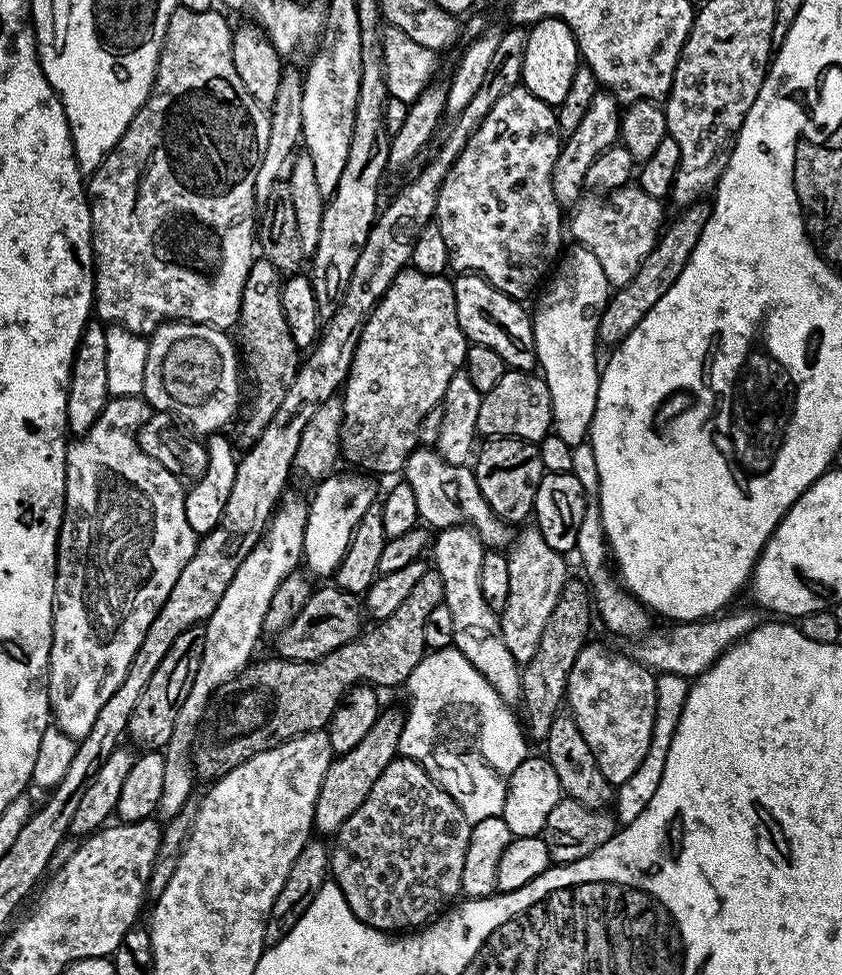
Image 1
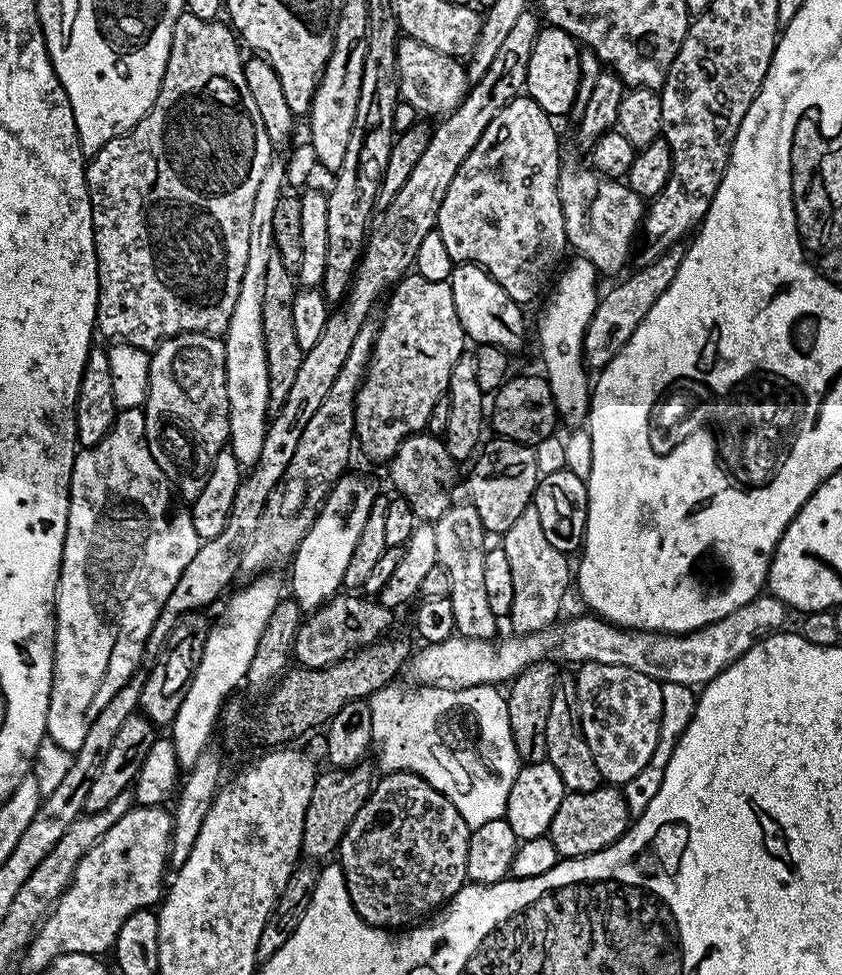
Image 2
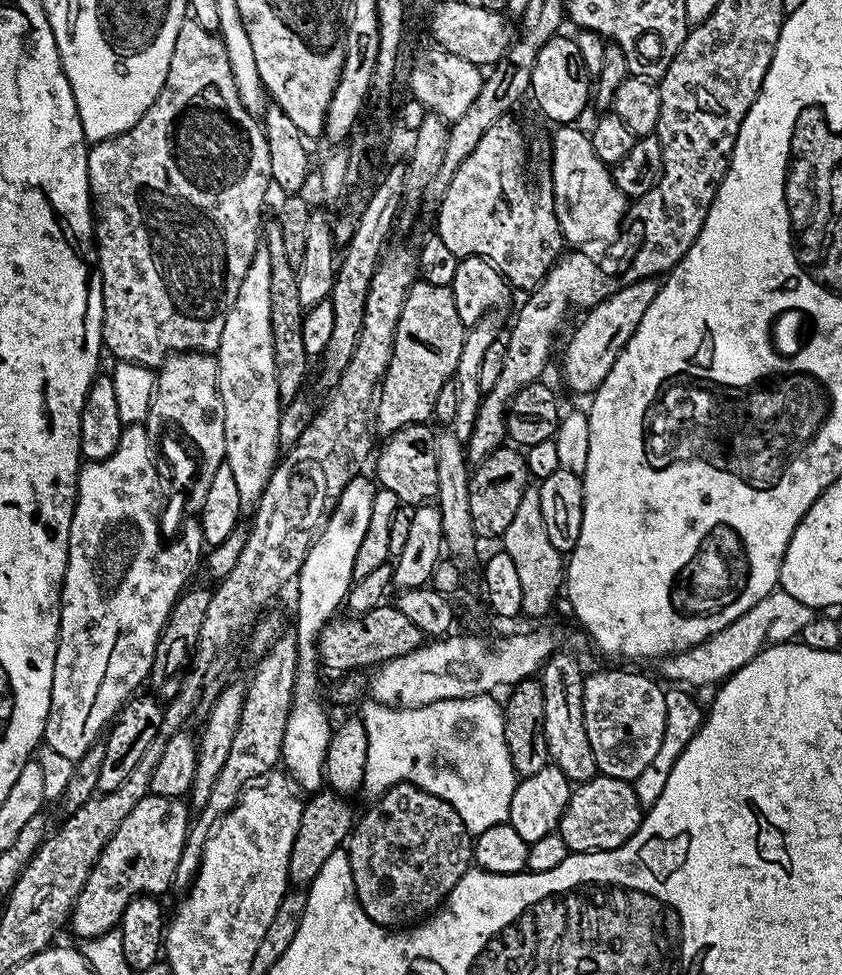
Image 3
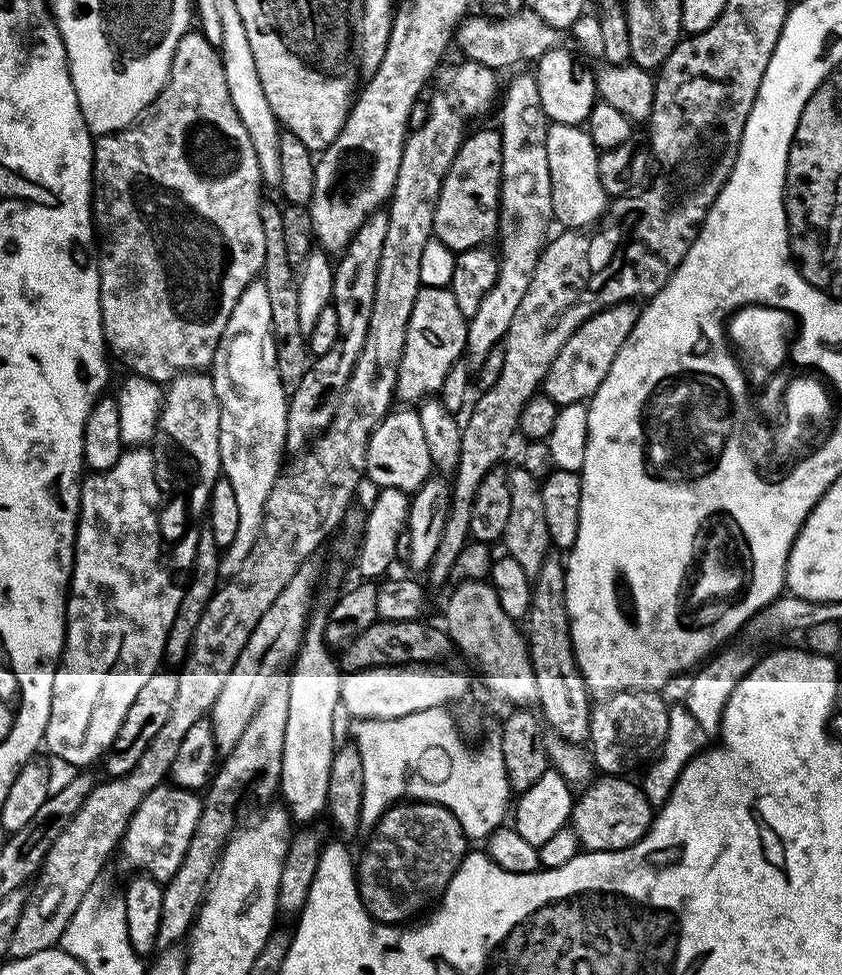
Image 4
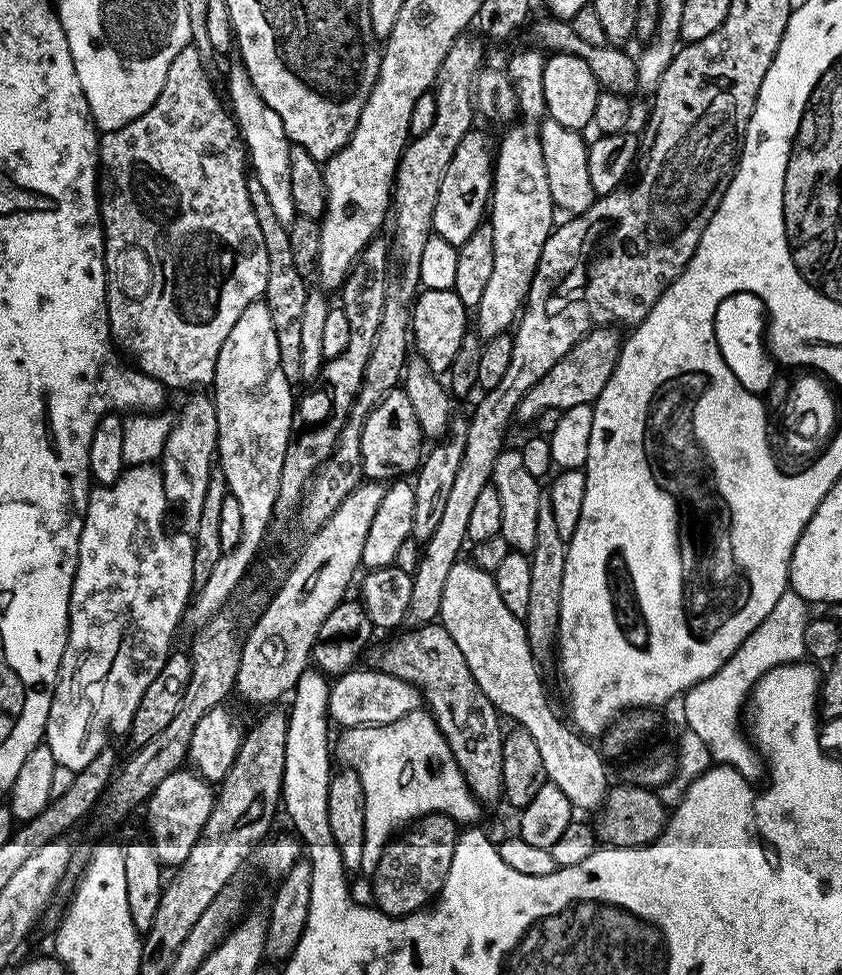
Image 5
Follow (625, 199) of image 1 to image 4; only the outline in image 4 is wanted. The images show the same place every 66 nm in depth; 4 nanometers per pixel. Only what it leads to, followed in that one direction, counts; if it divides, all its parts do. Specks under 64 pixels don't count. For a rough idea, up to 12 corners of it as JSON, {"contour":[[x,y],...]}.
{"contour":[[549,123],[552,215],[591,229],[610,197],[587,127]]}

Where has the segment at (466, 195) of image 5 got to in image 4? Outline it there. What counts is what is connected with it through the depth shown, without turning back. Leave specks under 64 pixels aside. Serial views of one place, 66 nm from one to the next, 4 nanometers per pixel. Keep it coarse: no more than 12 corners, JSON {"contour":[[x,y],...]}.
{"contour":[[500,134],[461,144],[432,230],[459,254],[500,226]]}

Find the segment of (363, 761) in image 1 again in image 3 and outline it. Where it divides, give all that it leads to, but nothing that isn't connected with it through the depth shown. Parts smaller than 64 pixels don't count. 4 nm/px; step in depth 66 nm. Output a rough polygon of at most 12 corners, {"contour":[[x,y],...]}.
{"contour":[[313,792],[290,846],[288,882],[307,886],[341,851],[354,812],[341,793]]}

